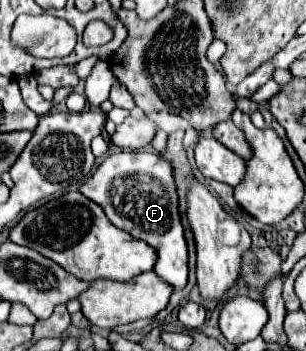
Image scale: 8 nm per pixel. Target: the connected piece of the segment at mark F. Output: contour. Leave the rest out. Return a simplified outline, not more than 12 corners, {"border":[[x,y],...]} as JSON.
{"border":[[113,152],[79,192],[157,250],[153,272],[187,284],[171,164]]}

